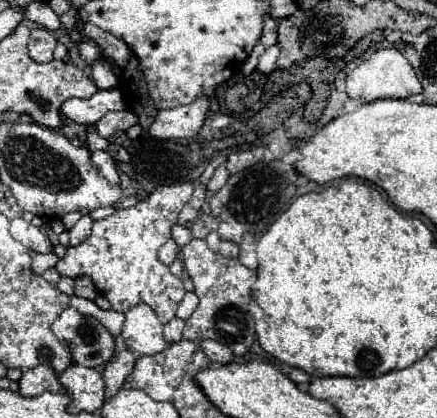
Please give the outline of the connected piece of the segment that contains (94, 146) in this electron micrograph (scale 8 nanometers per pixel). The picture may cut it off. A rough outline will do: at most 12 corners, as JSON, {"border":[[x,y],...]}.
{"border":[[93,125],[87,127],[87,145],[91,151],[107,149]]}

